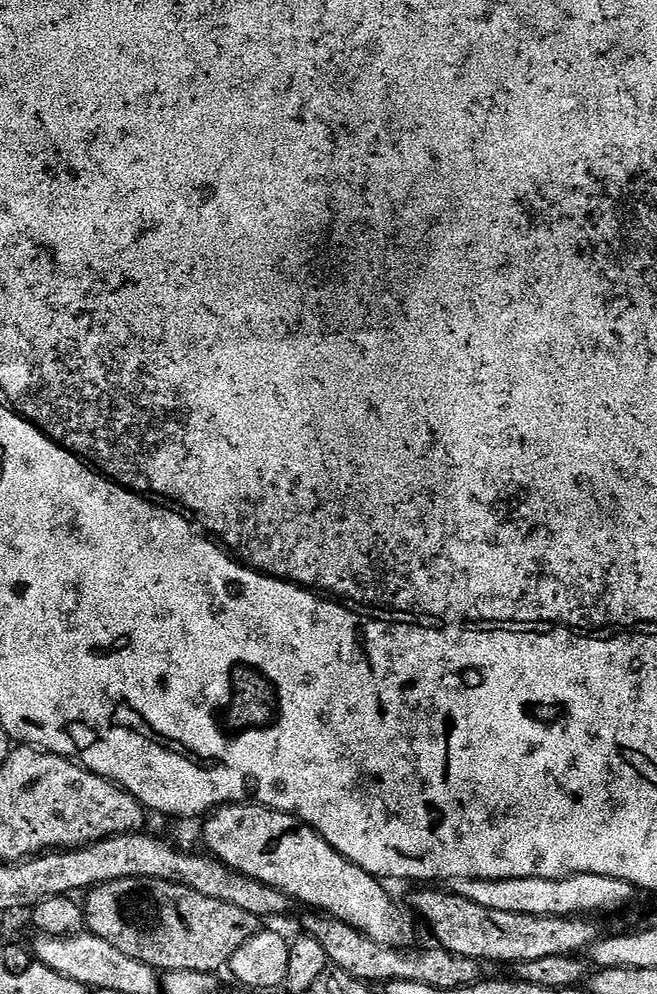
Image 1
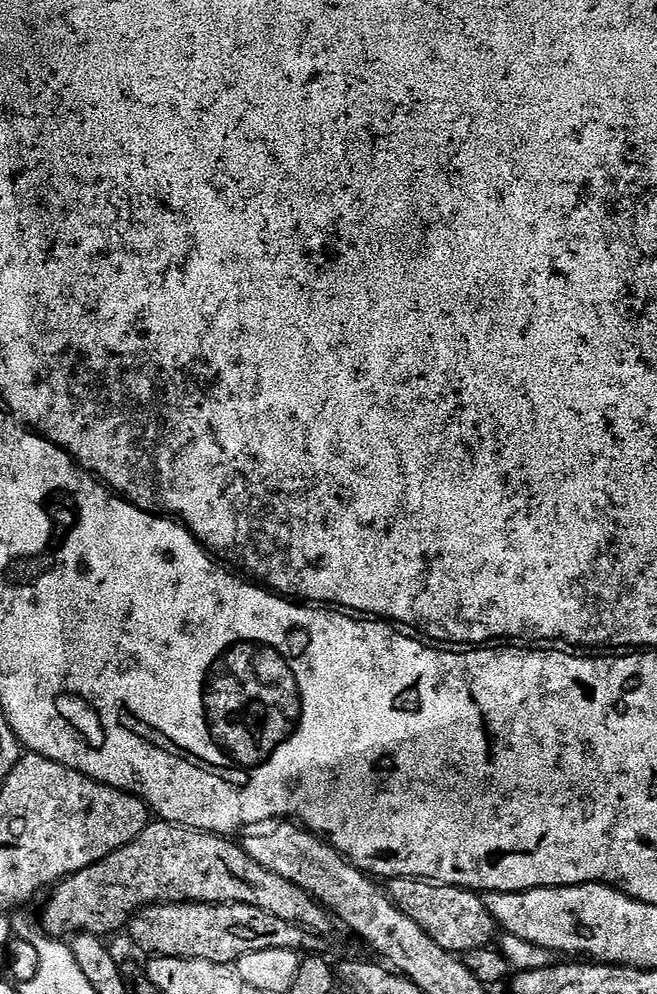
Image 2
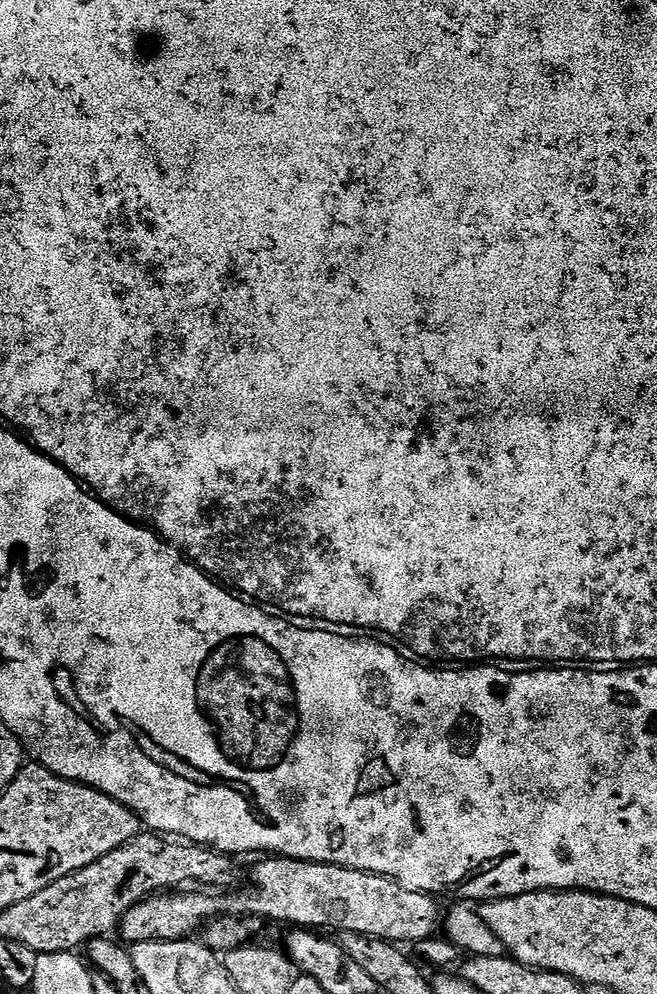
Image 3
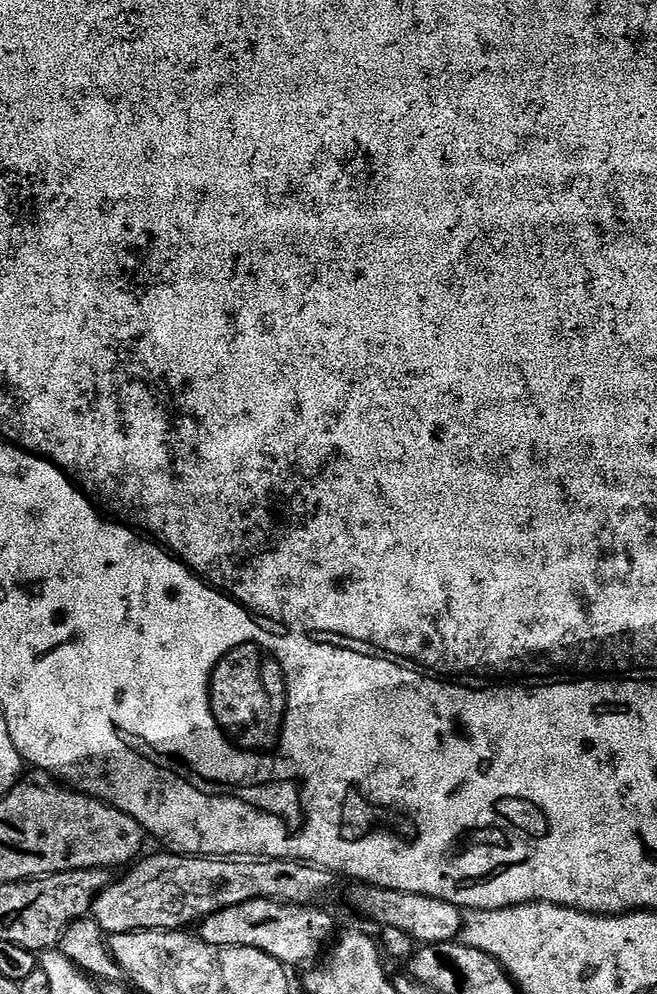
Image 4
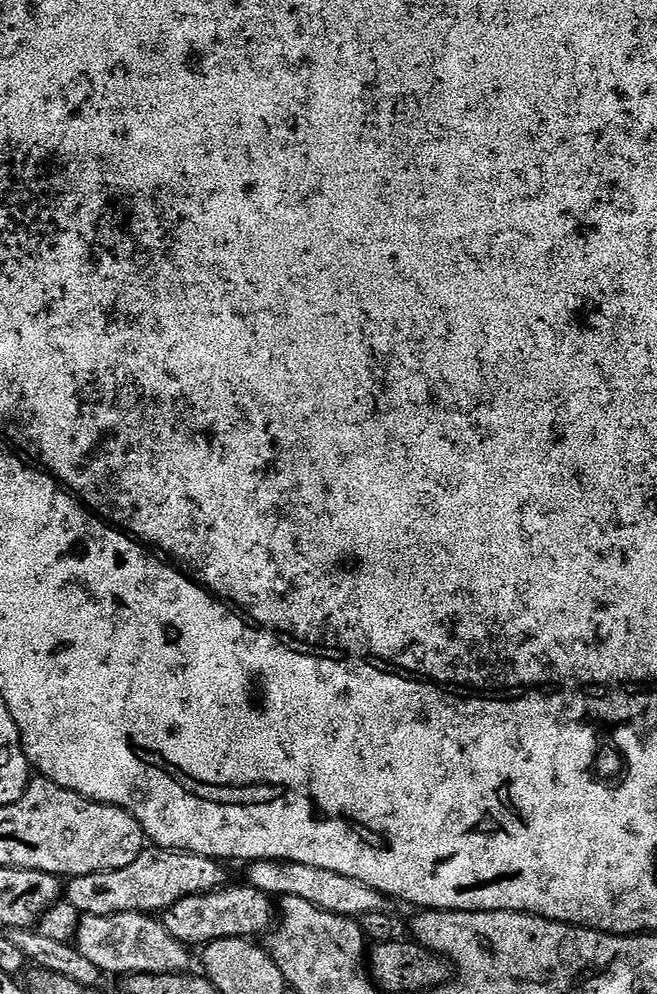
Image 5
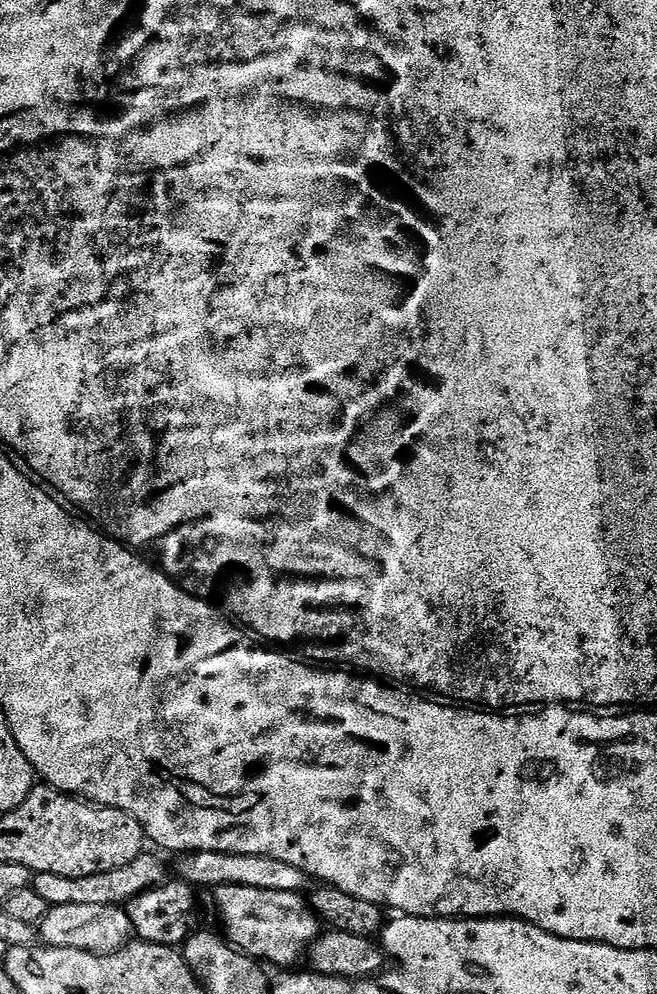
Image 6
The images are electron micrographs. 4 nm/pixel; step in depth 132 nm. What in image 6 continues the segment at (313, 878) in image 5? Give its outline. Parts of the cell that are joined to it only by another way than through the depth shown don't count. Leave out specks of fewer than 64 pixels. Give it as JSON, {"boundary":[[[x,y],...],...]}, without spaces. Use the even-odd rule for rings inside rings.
{"boundary":[[[185,852],[179,857],[175,875],[184,883],[197,890],[215,890],[218,886],[254,886],[257,890],[286,890],[300,892],[306,877],[302,870],[290,866],[286,862],[278,862],[278,858],[266,858],[262,854],[230,854],[229,852]]]}

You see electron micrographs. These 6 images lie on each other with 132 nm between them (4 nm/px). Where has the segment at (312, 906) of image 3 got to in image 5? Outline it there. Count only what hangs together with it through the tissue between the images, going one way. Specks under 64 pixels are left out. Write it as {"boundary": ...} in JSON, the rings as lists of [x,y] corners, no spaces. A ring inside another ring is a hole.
{"boundary":[[[145,847],[144,853],[122,870],[73,876],[66,884],[66,899],[81,916],[110,916],[127,912],[163,914],[187,896],[204,896],[225,883],[221,861],[193,852]]]}

